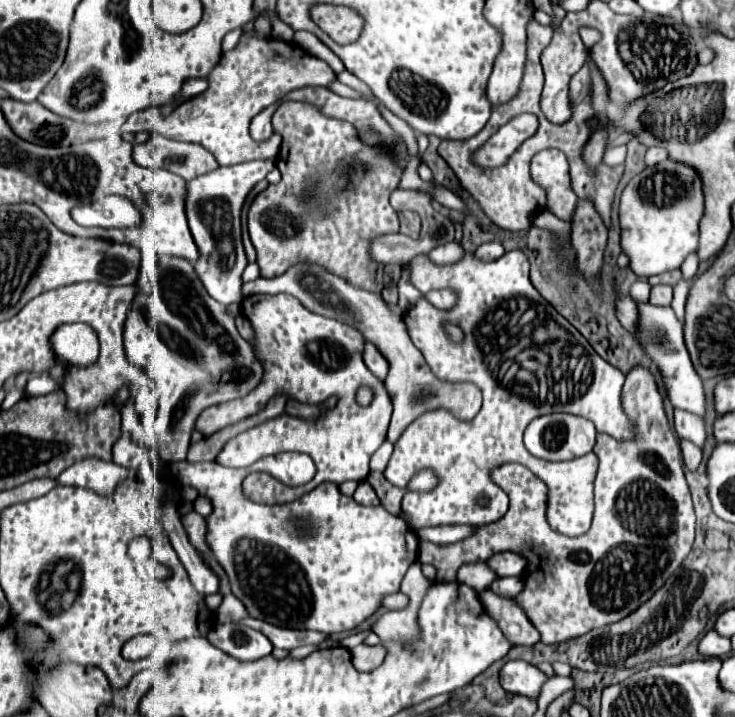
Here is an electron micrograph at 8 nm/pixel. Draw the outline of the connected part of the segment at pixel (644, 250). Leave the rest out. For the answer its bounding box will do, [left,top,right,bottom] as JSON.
[619,158,705,276]

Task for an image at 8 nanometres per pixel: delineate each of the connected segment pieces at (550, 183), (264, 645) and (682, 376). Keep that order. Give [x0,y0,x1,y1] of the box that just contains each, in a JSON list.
[[531,150,577,220],[207,624,271,660],[637,302,707,418]]

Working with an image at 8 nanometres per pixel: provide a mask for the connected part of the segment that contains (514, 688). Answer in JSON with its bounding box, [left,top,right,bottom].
[501,660,547,700]

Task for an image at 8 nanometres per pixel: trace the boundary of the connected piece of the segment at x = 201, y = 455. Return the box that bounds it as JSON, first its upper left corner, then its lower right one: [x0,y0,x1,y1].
[187,426,229,462]

